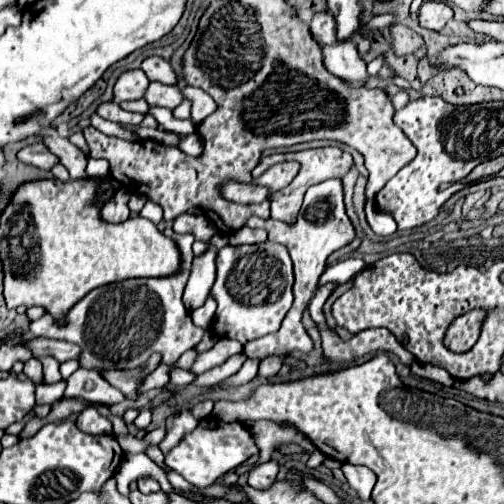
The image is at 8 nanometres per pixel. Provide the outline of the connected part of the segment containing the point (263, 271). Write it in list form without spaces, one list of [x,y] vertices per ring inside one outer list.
[[[278,242],[226,246],[218,250],[216,284],[212,286],[212,296],[218,302],[214,332],[234,338],[240,344],[276,332],[292,306],[292,284],[292,260],[288,250]]]

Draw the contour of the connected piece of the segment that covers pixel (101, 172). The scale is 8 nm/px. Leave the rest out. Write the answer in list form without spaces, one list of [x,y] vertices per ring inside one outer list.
[[[90,158],[86,170],[88,170],[88,176],[104,176],[104,178],[110,176],[106,160],[94,160],[94,158]]]

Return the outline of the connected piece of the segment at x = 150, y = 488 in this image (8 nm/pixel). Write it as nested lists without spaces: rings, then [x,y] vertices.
[[[138,478],[136,482],[138,482],[138,490],[142,494],[152,494],[152,492],[160,490],[160,484],[154,478]]]

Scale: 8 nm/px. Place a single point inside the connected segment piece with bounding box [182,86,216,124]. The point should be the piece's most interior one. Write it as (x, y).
(202, 104)

